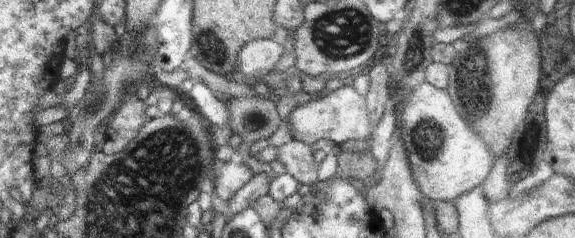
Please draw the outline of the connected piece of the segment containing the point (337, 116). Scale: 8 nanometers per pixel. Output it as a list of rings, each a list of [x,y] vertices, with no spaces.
[[[351,82],[318,96],[317,100],[303,103],[290,112],[288,120],[293,124],[294,139],[309,146],[317,140],[332,140],[337,145],[347,140],[367,140],[373,133],[366,100],[355,91]]]

